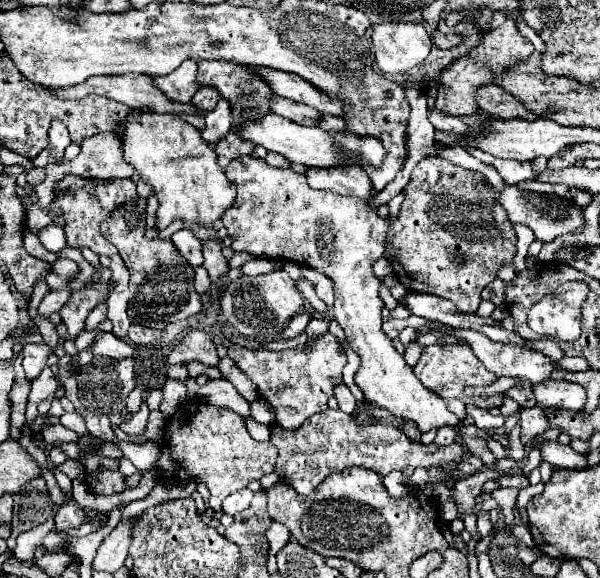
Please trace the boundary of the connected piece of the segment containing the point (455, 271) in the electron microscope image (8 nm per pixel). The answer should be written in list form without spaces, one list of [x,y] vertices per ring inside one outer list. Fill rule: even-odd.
[[[442,157],[420,161],[404,191],[406,199],[398,219],[386,235],[384,259],[408,291],[430,293],[452,301],[462,313],[474,313],[482,289],[516,255],[516,233],[506,209],[498,203],[498,195],[482,173],[468,171]],[[478,183],[486,183],[484,193],[476,189]],[[454,253],[466,255],[468,263],[454,265]]]

